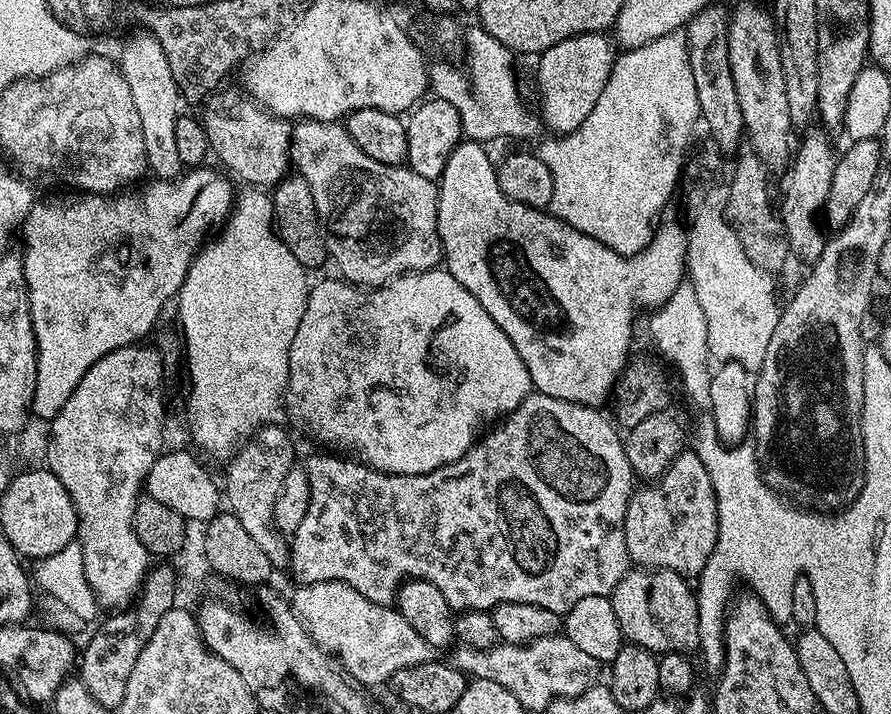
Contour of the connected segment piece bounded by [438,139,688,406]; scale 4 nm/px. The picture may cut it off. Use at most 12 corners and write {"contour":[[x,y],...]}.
{"contour":[[465,139],[443,267],[535,391],[603,405],[632,315],[685,279],[685,225],[620,256],[502,194]]}

